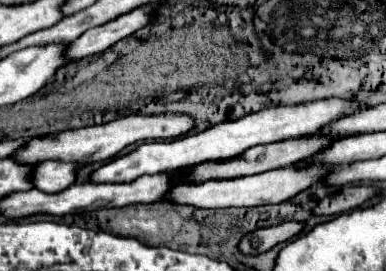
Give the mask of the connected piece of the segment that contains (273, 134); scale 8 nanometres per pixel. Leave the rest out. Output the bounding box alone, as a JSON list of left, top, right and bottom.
[89,99,357,183]

